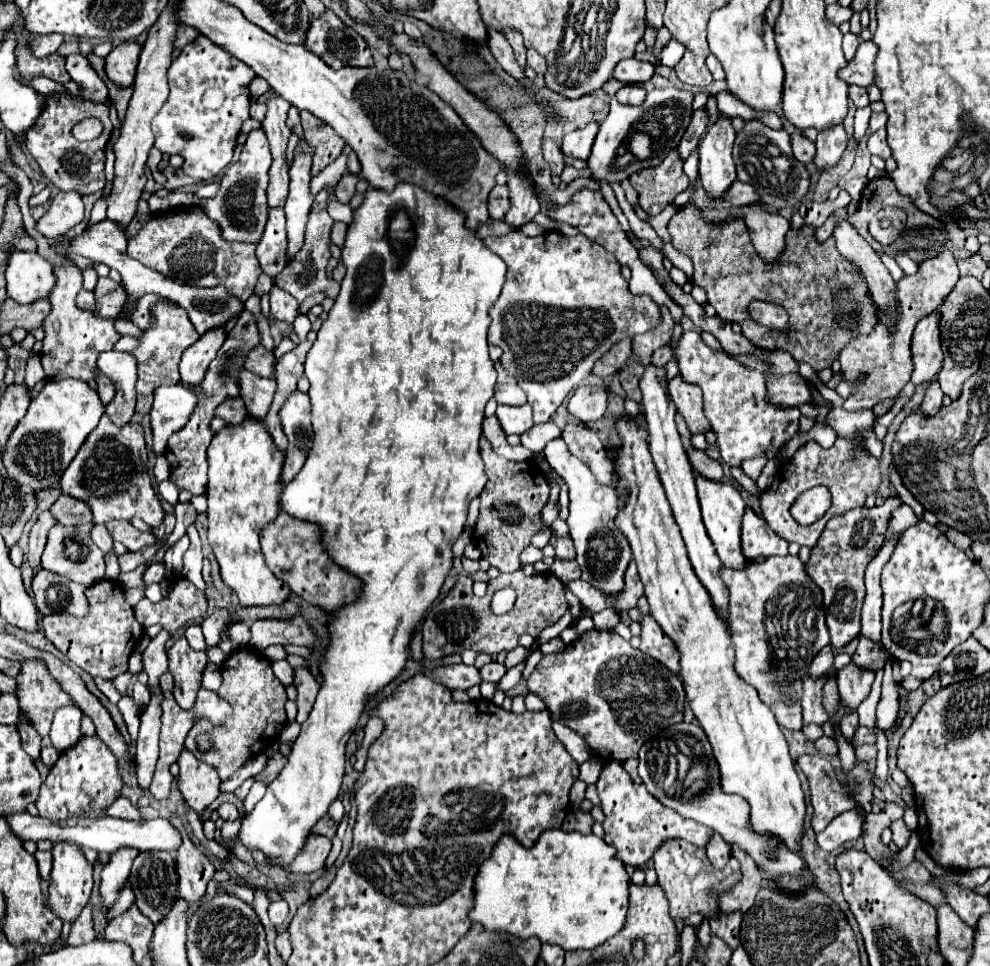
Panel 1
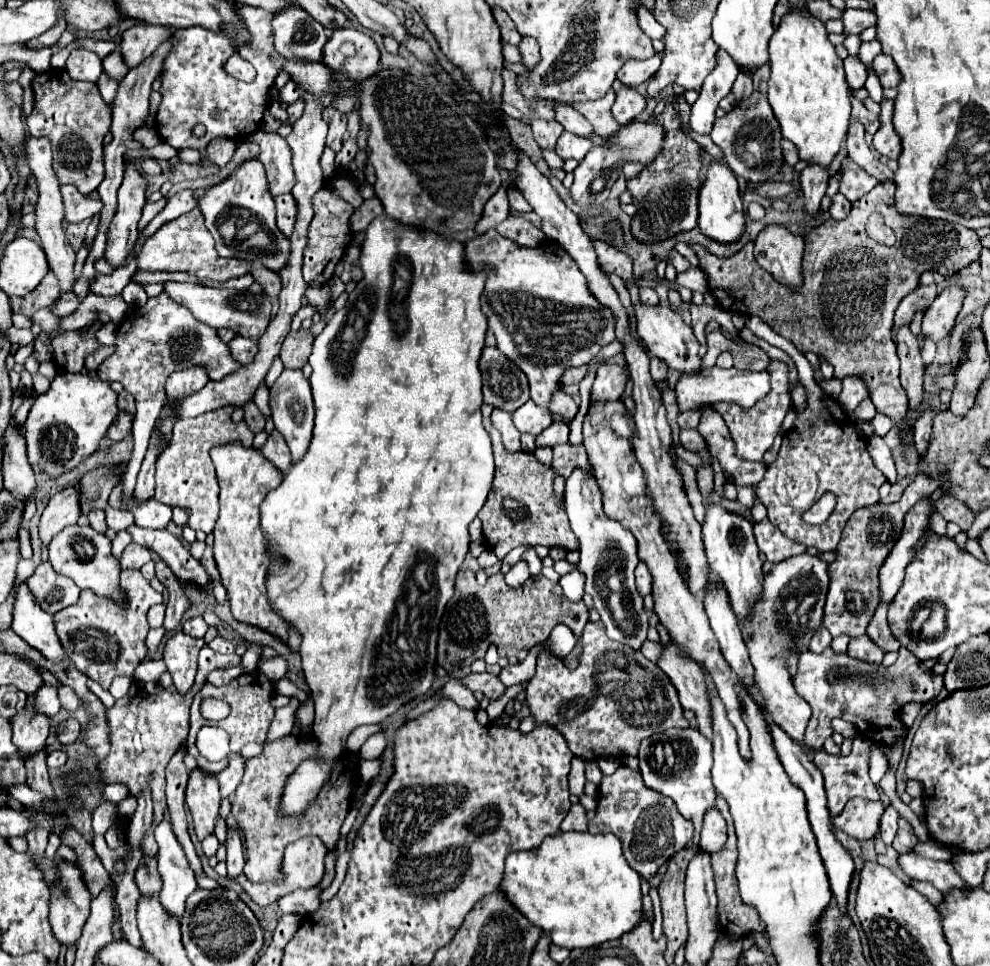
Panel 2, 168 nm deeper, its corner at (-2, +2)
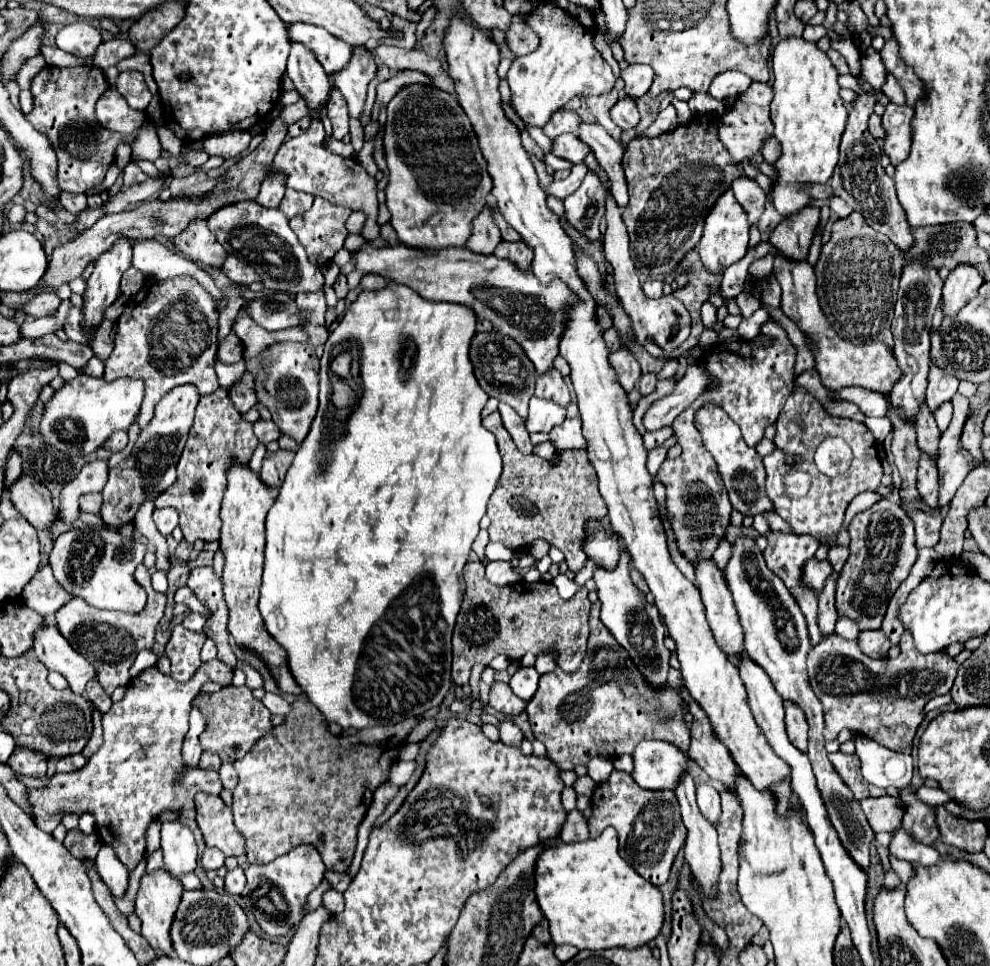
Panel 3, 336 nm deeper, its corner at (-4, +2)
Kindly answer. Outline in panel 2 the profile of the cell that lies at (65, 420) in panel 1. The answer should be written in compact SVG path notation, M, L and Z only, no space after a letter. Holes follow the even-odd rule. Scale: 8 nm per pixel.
M82 372L58 374L52 380L50 390L34 398L24 426L30 464L40 466L50 476L60 476L78 466L98 450L108 426L114 422L114 416L118 416L116 400L118 394L110 388L110 382L102 382L100 378Z

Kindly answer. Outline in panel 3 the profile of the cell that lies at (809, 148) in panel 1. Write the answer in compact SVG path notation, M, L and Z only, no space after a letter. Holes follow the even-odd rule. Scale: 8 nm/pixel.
M776 138L766 140L764 148L762 148L762 156L768 164L776 164L776 156L780 156L780 142Z

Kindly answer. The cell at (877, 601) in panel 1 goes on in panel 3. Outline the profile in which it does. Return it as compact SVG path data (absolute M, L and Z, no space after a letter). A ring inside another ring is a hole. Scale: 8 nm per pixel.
M956 394L952 398L954 404L954 418L948 430L940 438L938 450L938 508L946 506L952 496L956 494L958 486L964 482L968 472L974 468L960 452L958 452L958 438L968 416L968 398Z

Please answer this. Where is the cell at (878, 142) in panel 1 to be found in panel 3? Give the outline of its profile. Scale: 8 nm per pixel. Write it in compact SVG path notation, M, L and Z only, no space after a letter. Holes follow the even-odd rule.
M888 104L884 110L884 116L882 116L882 128L886 132L884 154L890 158L890 162L894 166L908 158L912 116L914 116L914 110L908 104L904 104L904 106Z

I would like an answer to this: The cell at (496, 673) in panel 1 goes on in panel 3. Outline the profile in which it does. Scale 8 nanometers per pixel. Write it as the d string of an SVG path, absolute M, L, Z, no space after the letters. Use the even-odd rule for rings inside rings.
M520 666L516 670L516 674L510 678L510 688L514 690L514 694L522 700L530 700L530 696L536 692L538 688L538 678L540 674L536 672L534 666Z

